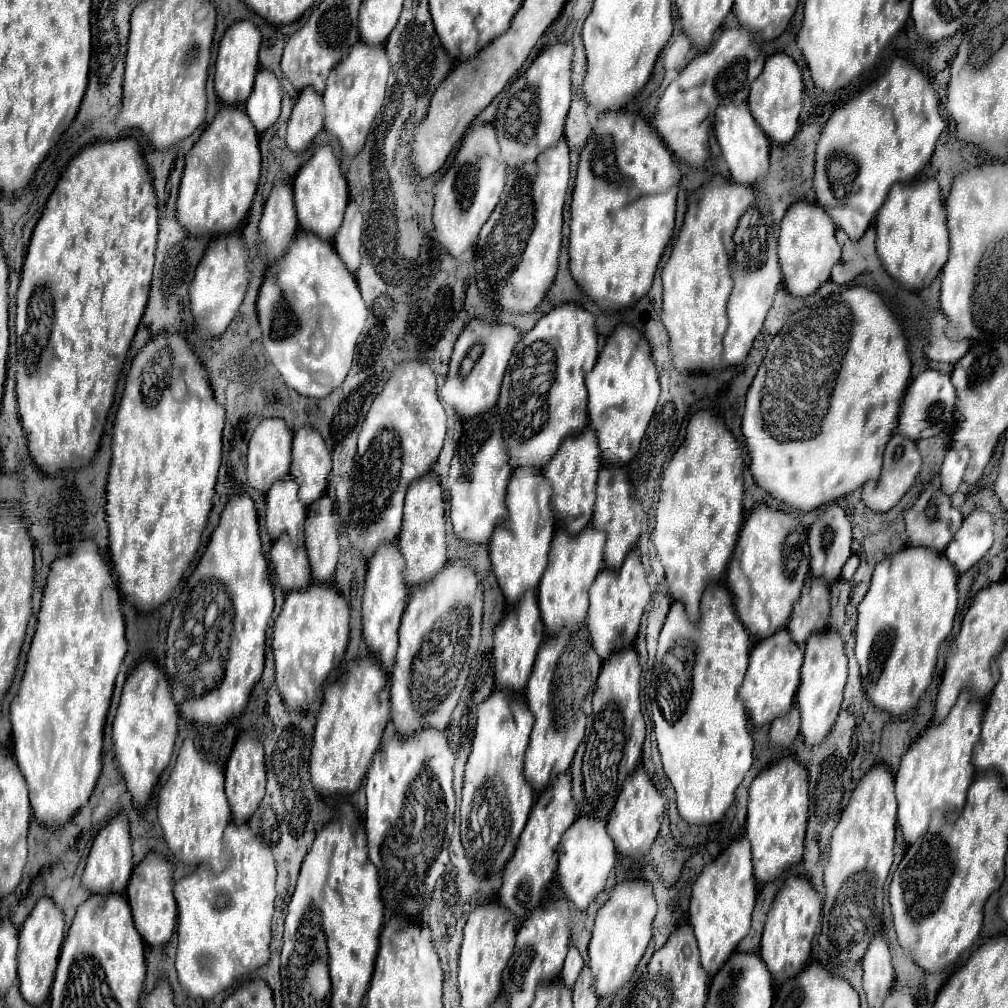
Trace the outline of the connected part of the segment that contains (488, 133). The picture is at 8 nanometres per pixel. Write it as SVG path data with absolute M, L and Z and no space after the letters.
M473 123L461 143L461 149L455 155L453 165L447 169L447 173L441 177L441 181L437 181L433 189L435 241L441 243L451 257L459 257L477 243L483 223L489 219L495 205L499 203L505 185L505 175L507 167L499 159L495 127L489 123Z

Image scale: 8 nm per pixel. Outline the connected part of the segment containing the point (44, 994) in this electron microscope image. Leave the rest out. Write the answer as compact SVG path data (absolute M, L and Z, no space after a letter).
M41 897L31 915L25 919L23 929L19 933L19 983L21 995L29 1005L41 1005L49 999L63 937L65 937L63 911L49 897Z

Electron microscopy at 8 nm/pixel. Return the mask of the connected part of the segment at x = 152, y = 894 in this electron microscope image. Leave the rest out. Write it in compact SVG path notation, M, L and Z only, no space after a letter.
M149 853L133 871L127 885L127 899L133 909L133 919L137 931L143 935L147 945L165 945L177 923L177 903L173 897L173 867L171 863L157 855Z

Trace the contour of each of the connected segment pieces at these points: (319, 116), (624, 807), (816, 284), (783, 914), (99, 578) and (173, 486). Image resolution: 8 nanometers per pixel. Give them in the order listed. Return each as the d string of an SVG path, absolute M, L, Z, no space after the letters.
M307 87L301 91L291 121L287 127L287 147L293 153L303 153L311 147L313 139L323 131L323 97Z
M637 767L637 771L625 779L621 795L619 795L619 799L617 799L617 803L611 811L611 817L607 821L607 831L613 837L613 841L617 845L617 851L625 857L645 855L651 849L653 841L657 839L663 809L665 809L663 797L653 787L653 783L651 783L649 775L645 773L645 769Z
M793 203L781 221L777 253L785 289L795 297L813 295L825 281L829 281L831 269L841 257L841 247L835 239L833 219L829 219L829 215L825 215L825 211L817 203Z
M805 877L789 879L779 889L779 893L767 913L767 923L765 923L765 931L763 931L763 939L761 939L761 959L769 967L773 981L777 985L781 985L783 981L797 975L809 961L811 941L813 941L813 935L821 921L821 909L823 909L821 899L819 899L817 891L813 889L813 885L809 883L809 879L805 879Z
M83 541L67 557L61 557L51 565L21 689L11 703L15 759L29 785L33 815L53 829L69 823L83 803L87 803L101 773L103 727L125 653L127 639L117 579L109 563L99 555L97 545L93 541Z
M159 333L155 335L133 359L131 371L125 379L125 393L121 397L117 415L115 415L115 425L113 425L113 459L111 459L111 469L109 469L109 483L107 483L107 523L109 523L109 551L111 551L111 563L119 579L119 589L123 591L125 599L137 607L139 611L157 611L173 593L173 589L179 585L181 577L185 575L187 567L195 559L195 553L201 545L201 533L207 525L209 511L213 507L211 499L215 495L215 481L217 481L217 471L221 465L221 431L225 423L225 409L213 399L213 391L209 385L209 377L199 361L199 357L193 353L189 343L177 335L177 333Z

